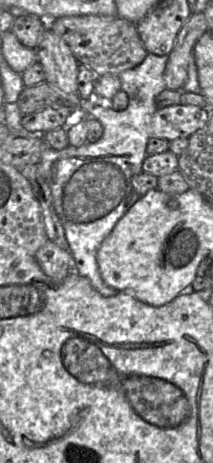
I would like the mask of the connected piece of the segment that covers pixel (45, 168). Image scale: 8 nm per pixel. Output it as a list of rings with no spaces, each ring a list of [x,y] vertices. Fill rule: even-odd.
[[[148,53],[142,63],[119,74],[121,90],[129,97],[125,110],[116,111],[99,101],[88,106],[87,114],[99,120],[104,127],[100,140],[86,142],[80,147],[68,145],[62,150],[54,150],[45,140],[42,144],[39,173],[50,187],[54,209],[73,257],[73,270],[87,278],[105,297],[115,296],[119,291],[103,281],[97,252],[117,222],[141,197],[135,189],[135,178],[143,172],[151,123],[157,111],[155,98],[166,89],[164,71],[168,60],[169,55]]]

